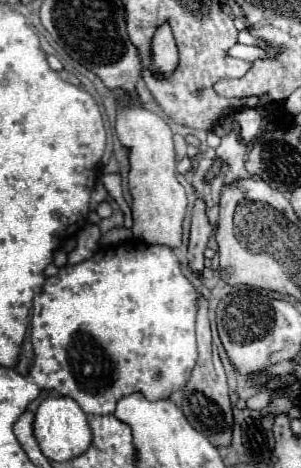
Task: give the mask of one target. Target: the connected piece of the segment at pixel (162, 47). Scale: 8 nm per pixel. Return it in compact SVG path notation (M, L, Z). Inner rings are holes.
M168 25L160 27L152 39L152 71L158 75L172 75L178 65L178 49Z

